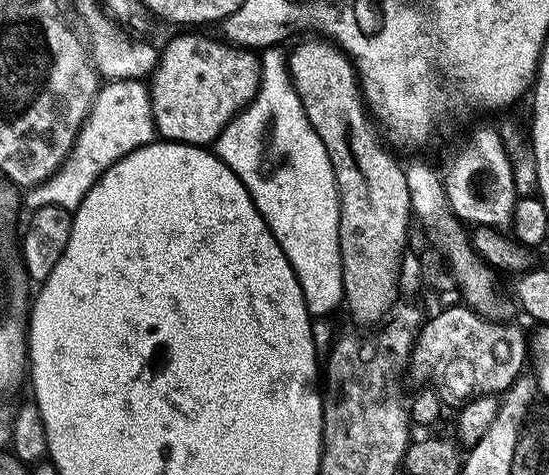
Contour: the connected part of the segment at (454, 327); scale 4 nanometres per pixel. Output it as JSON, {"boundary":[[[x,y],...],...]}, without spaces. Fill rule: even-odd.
{"boundary":[[[466,305],[458,306],[451,307],[448,311],[440,310],[424,322],[409,360],[410,374],[415,374],[423,385],[430,384],[444,400],[451,402],[452,399],[453,402],[459,403],[458,405],[466,405],[471,400],[486,395],[502,396],[518,379],[524,378],[526,371],[523,370],[527,367],[527,359],[529,363],[529,335],[519,327],[495,323],[499,321],[492,321],[488,316],[481,315]]]}

